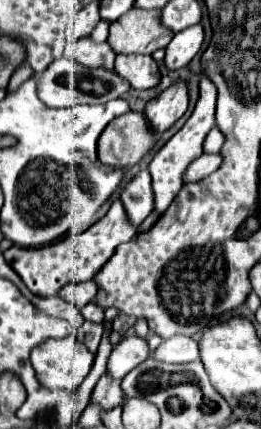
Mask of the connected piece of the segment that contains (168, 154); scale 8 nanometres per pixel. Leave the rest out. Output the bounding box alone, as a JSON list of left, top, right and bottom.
[149,77,217,215]

